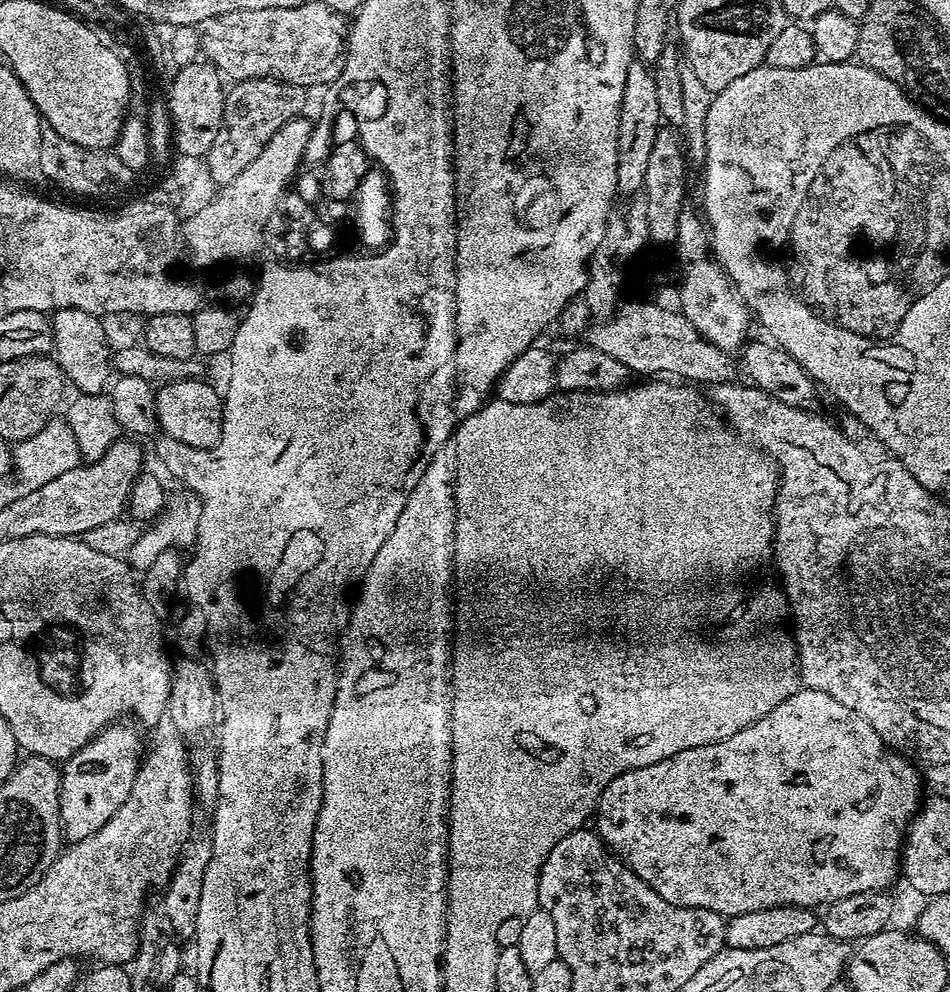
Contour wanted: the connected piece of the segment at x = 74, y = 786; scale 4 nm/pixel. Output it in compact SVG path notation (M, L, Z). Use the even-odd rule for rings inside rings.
M119 720L109 724L61 767L59 816L61 833L69 843L81 841L100 830L133 789L144 749L137 730L128 723Z

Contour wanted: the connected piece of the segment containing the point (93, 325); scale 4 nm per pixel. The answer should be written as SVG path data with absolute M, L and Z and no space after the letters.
M58 308L51 313L52 349L54 359L65 374L67 383L76 387L77 393L96 395L109 387L110 347L104 333L105 321L99 316L86 314L86 310Z

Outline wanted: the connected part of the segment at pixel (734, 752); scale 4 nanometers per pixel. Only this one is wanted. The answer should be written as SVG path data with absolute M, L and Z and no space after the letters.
M801 686L760 720L738 730L738 734L730 734L730 738L722 742L687 748L670 758L662 758L662 762L618 774L596 801L594 831L629 870L674 906L714 910L725 918L750 910L766 910L770 906L802 906L816 910L833 904L838 898L850 898L850 894L883 892L898 880L902 872L900 858L906 829L922 803L922 796L916 793L916 785L922 782L921 773L907 763L911 764L901 753L889 749L866 718L854 714L854 710L842 706L842 702L830 698L830 694L822 694L822 690Z

